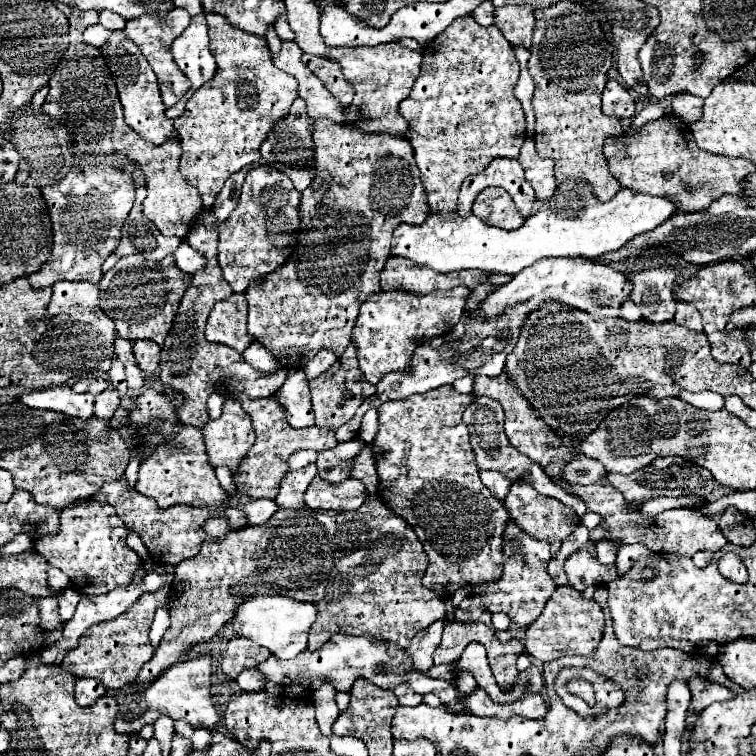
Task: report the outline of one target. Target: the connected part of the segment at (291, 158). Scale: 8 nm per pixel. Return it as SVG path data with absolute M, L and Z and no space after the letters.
M297 98L291 106L287 118L279 120L271 130L265 146L261 148L261 156L267 162L283 162L295 164L307 158L307 150L313 148L311 134L307 132L307 110L305 102Z

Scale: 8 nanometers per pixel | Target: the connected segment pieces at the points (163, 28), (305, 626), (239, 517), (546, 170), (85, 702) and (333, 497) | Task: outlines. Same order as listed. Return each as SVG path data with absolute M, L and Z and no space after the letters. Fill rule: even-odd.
M175 8L163 22L159 22L157 18L151 18L151 16L143 16L143 18L137 18L137 20L129 20L127 26L125 26L125 34L129 34L129 38L141 48L143 56L147 58L147 62L151 64L153 72L157 74L157 80L159 80L159 88L161 88L161 96L163 96L163 104L169 108L173 106L179 98L183 98L183 94L189 90L189 78L175 66L173 58L171 58L171 42L187 28L191 16L185 9Z
M257 594L237 606L237 612L231 620L233 630L237 636L245 636L253 642L259 642L259 646L269 648L269 652L277 658L293 658L307 646L307 632L317 616L315 604L309 602L297 602L287 596L275 596L275 594Z
M231 498L231 506L227 506L227 520L231 522L231 526L239 526L243 528L247 524L247 518L241 510L237 510L237 500Z
M531 138L525 140L521 146L519 158L517 158L525 170L525 178L535 190L535 198L539 202L547 202L557 188L557 180L553 176L553 162L551 160L541 160L535 152L535 144Z
M77 678L75 682L75 700L79 706L89 706L95 702L95 698L101 698L105 694L105 686L101 682L95 682L91 678Z
M319 476L313 478L311 486L305 492L305 504L321 510L351 512L357 510L367 498L367 490L359 480L345 480L341 484L323 482Z

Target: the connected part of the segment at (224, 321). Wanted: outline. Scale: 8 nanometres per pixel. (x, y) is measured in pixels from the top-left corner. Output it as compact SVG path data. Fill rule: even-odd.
M233 292L229 298L213 306L205 328L205 338L209 342L225 344L243 354L243 350L255 342L255 338L247 334L245 322L247 322L245 296Z

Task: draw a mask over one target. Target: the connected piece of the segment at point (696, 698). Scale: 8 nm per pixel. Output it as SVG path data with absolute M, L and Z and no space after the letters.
M701 676L691 678L689 688L691 688L691 696L693 696L689 708L693 712L701 712L703 708L707 708L715 700L727 700L727 698L735 696L729 688L725 688L725 686L717 684L717 682L711 682L707 678L701 678Z

